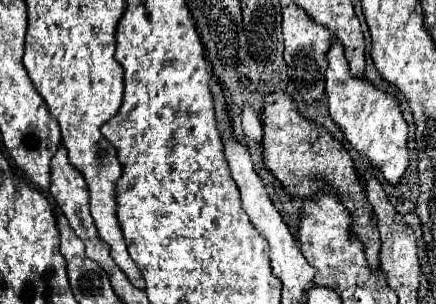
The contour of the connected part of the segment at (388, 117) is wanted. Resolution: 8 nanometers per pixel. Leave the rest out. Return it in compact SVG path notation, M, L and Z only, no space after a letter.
M334 41L328 51L326 93L330 103L330 117L342 129L346 141L358 151L360 157L368 159L390 185L398 185L404 175L404 167L408 167L408 129L400 113L400 105L392 95L366 83L364 77L356 79L350 75L340 41Z

